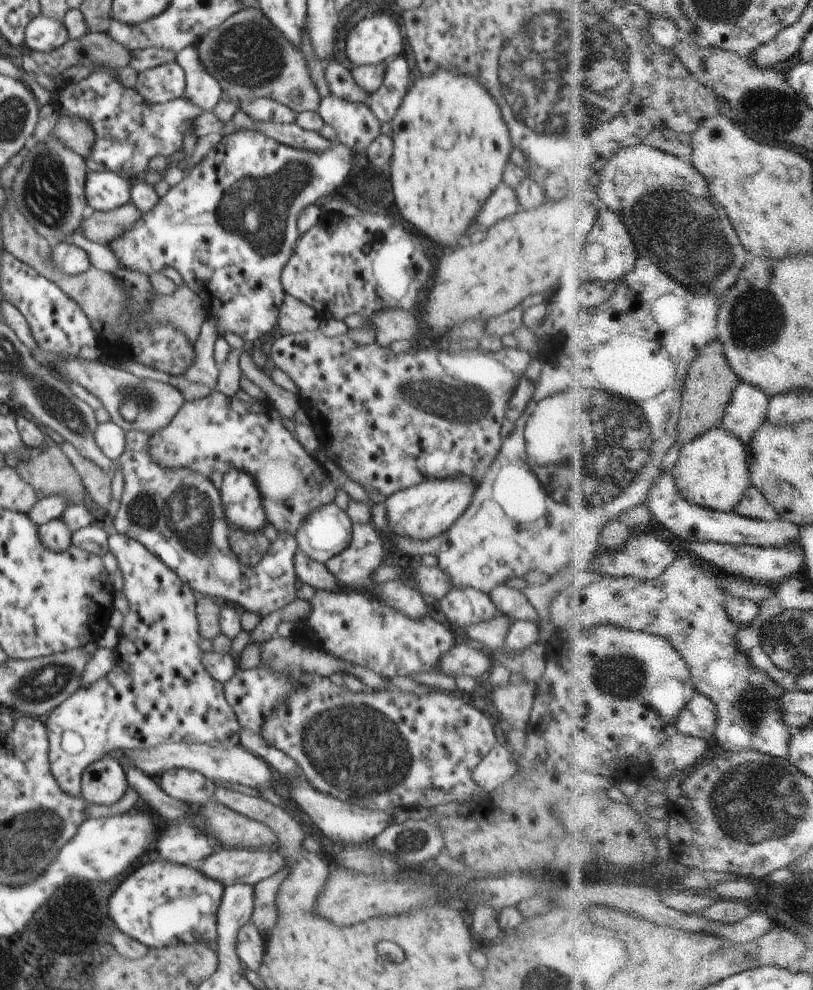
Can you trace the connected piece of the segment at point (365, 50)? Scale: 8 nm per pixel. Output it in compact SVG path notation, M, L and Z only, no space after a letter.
M390 16L364 17L354 24L346 38L346 54L356 67L377 65L402 55L404 39L399 24Z

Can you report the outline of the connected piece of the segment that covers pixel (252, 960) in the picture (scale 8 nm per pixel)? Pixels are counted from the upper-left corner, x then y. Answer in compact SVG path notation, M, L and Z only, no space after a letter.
M251 920L248 921L239 930L237 938L237 953L246 968L257 973L264 960L264 946L258 927Z

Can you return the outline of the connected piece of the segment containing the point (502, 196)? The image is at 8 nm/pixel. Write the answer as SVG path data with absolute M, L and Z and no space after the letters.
M499 184L498 188L492 192L490 200L486 202L486 206L482 208L478 224L494 226L496 222L504 220L506 216L516 214L516 210L518 210L516 198L517 194L513 188L510 188L507 184Z

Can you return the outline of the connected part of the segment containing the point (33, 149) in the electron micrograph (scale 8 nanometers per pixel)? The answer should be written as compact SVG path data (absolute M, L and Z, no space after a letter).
M50 133L44 140L32 143L21 169L16 173L11 190L13 199L26 220L52 245L65 240L65 236L72 231L80 230L82 221L90 212L85 197L85 180L88 168L86 159L70 147L67 147L56 135Z

